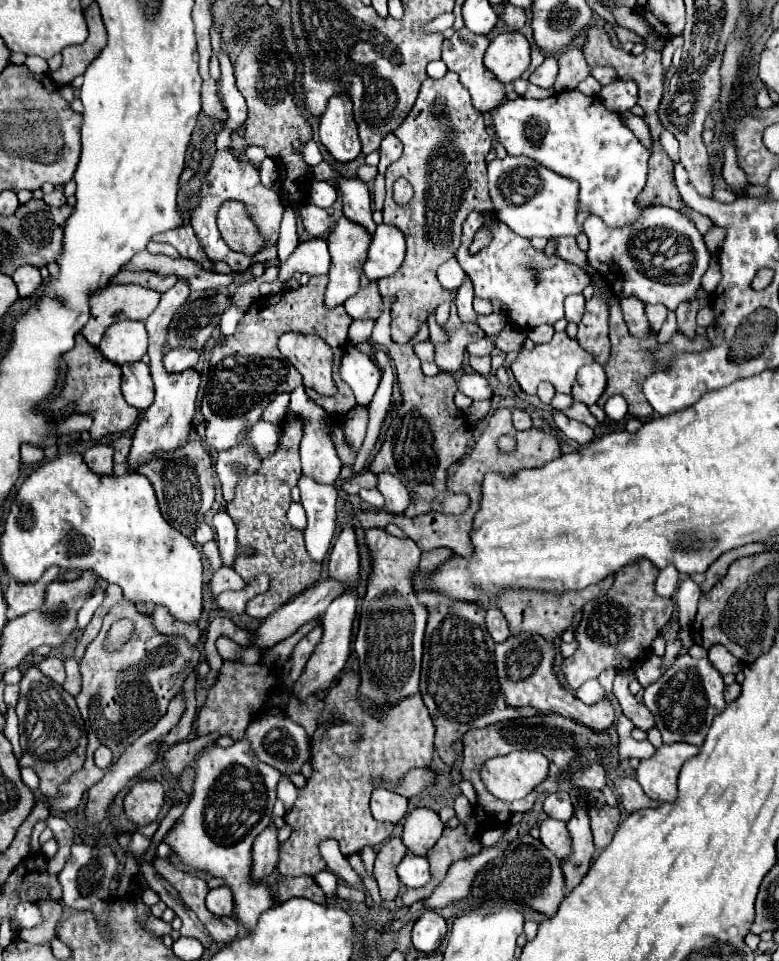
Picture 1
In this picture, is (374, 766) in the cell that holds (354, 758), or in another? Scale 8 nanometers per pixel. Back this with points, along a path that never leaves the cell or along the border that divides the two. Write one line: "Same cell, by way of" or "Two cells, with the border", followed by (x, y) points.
Same cell, by way of (364, 761)

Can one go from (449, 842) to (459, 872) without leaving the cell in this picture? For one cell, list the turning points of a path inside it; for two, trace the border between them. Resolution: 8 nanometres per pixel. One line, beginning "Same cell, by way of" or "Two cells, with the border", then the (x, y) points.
Two cells, with the border (425, 900), (432, 895), (436, 887), (440, 886), (440, 883), (446, 878), (448, 869), (454, 863), (467, 859), (472, 855), (480, 854), (483, 847)

